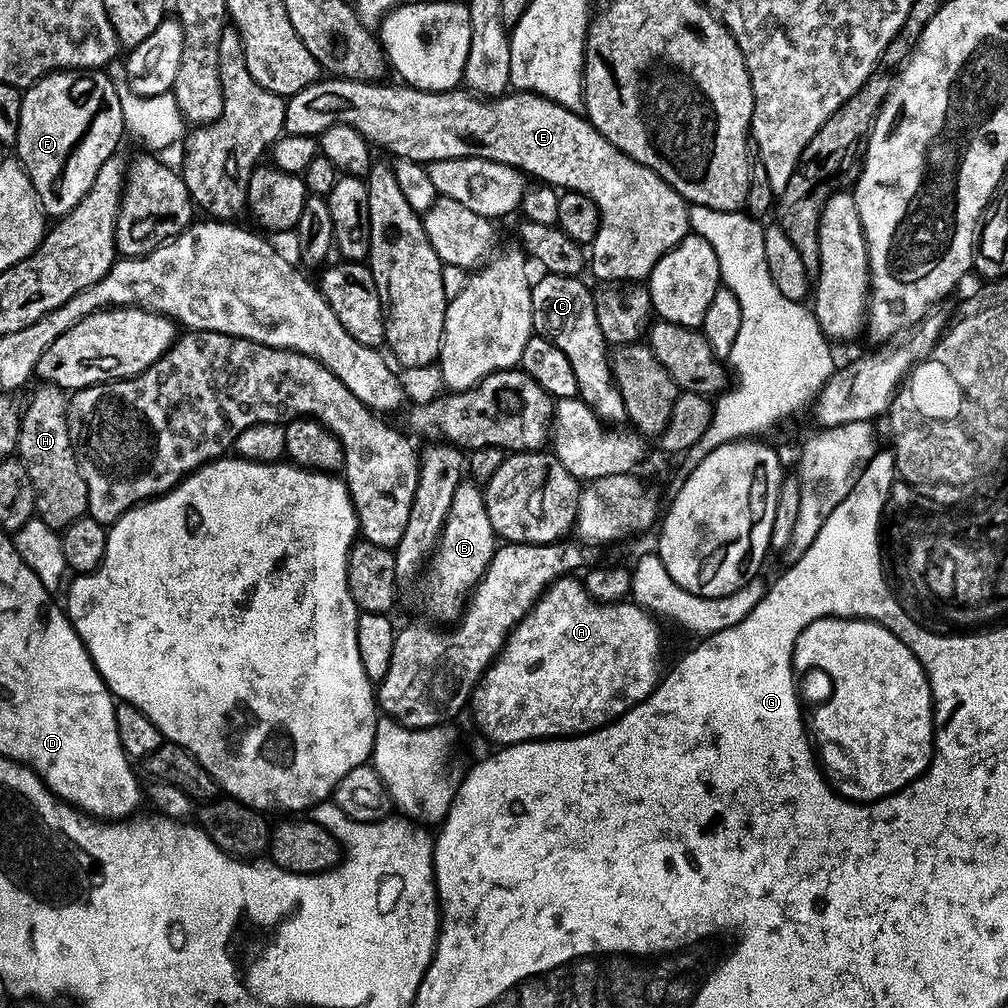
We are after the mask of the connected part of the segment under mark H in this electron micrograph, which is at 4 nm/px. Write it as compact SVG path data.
M50 383L37 386L21 413L16 452L34 486L37 519L51 528L63 530L68 528L70 522L87 515L89 490L81 476L76 451L69 436L67 393Z

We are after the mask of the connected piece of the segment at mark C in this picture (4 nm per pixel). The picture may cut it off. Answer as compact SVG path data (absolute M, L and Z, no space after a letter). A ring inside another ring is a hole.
M551 274L541 275L540 281L532 284L532 326L535 335L544 336L566 358L570 358L570 366L574 370L574 378L578 378L578 396L584 401L594 414L604 422L627 421L626 406L622 402L622 394L616 389L616 383L612 377L612 361L610 359L610 345L604 339L602 330L598 330L598 314L596 313L596 301L593 289L588 289L583 284L583 279L574 276L553 276Z

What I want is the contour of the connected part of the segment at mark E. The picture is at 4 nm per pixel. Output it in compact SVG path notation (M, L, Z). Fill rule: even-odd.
M321 78L298 90L298 94L287 97L284 105L284 132L290 136L314 136L319 137L320 133L325 132L330 126L337 122L349 124L351 128L356 128L358 134L362 134L373 145L381 144L388 152L393 152L393 157L402 160L413 160L419 164L427 165L433 160L449 160L450 158L462 158L463 156L481 156L494 162L509 164L512 168L518 168L529 177L537 176L537 181L551 186L557 190L567 190L569 192L581 192L586 198L590 198L597 212L600 213L600 225L596 231L596 237L592 239L590 245L590 272L597 276L600 282L644 282L648 275L654 270L658 258L662 258L675 244L683 242L685 236L689 235L690 225L688 223L688 209L690 207L687 200L683 200L680 195L671 188L654 170L634 162L622 150L615 148L606 137L597 130L581 113L572 112L564 108L561 104L556 104L548 100L545 96L539 96L533 92L522 92L519 90L509 91L507 94L495 98L485 98L471 91L453 90L451 92L427 92L421 88L411 87L403 82L388 84L389 82L369 82L366 80L346 80L343 78Z

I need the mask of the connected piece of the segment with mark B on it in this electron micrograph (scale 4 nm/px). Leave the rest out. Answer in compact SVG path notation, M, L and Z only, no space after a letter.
M462 480L450 502L440 541L430 557L424 580L424 608L436 620L455 621L498 547L498 537L486 513L484 494L472 480Z

